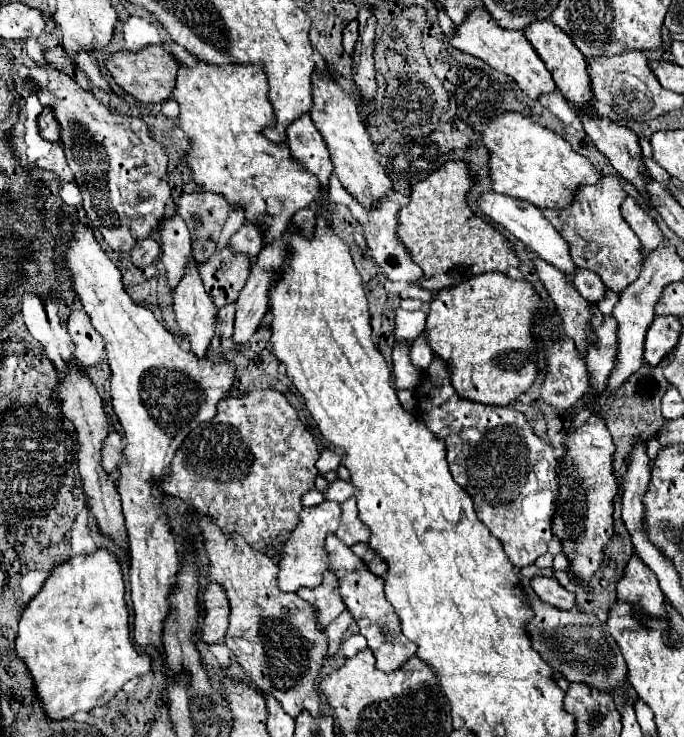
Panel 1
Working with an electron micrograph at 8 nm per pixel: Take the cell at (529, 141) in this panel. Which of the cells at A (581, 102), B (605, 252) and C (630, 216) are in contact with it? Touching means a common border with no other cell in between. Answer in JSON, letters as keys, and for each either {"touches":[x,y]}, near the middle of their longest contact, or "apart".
{"A":"apart","B":{"touches":[575,195]},"C":"apart"}

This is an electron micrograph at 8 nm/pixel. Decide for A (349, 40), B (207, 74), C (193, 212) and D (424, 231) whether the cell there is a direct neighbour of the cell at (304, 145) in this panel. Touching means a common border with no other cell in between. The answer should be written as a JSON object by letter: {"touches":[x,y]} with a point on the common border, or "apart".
{"A":"apart","B":{"touches":[302,165]},"C":"apart","D":"apart"}

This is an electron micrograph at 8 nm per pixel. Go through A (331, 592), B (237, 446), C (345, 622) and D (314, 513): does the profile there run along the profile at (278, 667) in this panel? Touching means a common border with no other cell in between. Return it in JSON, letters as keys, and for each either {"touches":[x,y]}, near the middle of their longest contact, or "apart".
{"A":{"touches":[313,607]},"B":{"touches":[224,531]},"C":{"touches":[327,642]},"D":{"touches":[278,583]}}

